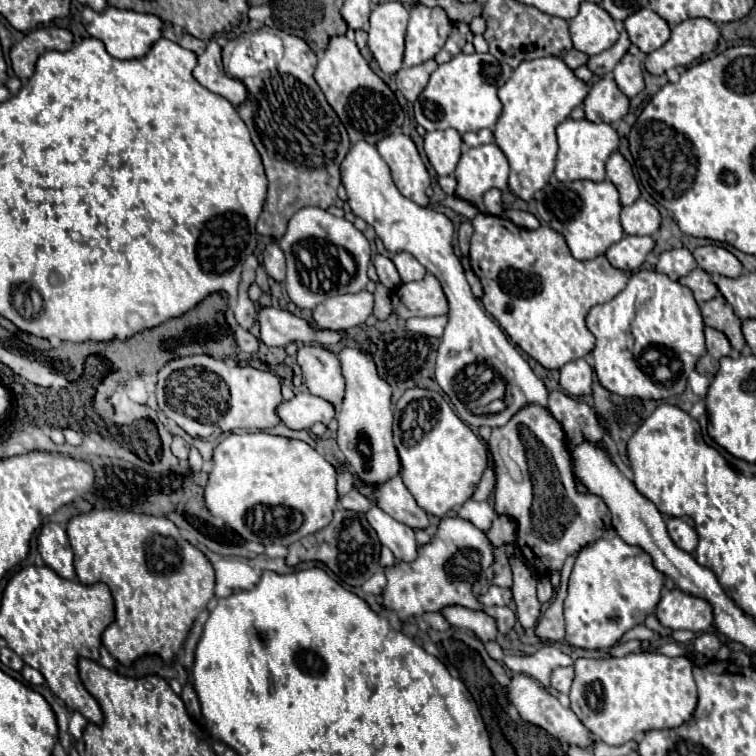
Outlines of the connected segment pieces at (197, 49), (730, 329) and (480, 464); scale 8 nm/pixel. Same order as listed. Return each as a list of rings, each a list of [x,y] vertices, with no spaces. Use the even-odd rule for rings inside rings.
[[[185,34],[183,38],[181,38],[181,42],[179,42],[183,48],[187,48],[187,50],[191,50],[191,52],[195,52],[195,54],[203,54],[205,52],[205,48],[207,48],[207,42],[203,42],[203,40],[199,40],[199,38],[195,38],[195,36],[191,36],[191,34]]]
[[[721,294],[715,296],[713,300],[703,302],[701,312],[703,312],[705,326],[721,330],[729,338],[729,342],[735,350],[743,350],[745,338],[741,334],[741,320],[735,316],[731,304],[727,304],[727,300]]]
[[[425,388],[407,390],[397,400],[393,416],[393,440],[403,466],[401,478],[417,504],[439,518],[465,504],[487,468],[487,448],[475,432],[453,414],[441,394]]]

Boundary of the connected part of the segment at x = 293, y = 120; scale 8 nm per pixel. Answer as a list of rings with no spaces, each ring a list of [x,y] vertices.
[[[281,32],[279,38],[285,46],[281,68],[263,68],[255,74],[255,82],[245,82],[249,96],[237,108],[263,158],[269,178],[269,194],[257,222],[257,232],[271,234],[275,240],[283,236],[287,220],[297,210],[305,206],[317,206],[323,210],[329,206],[343,206],[337,196],[337,186],[341,184],[339,164],[351,148],[345,126],[327,104],[313,78],[317,56],[309,44],[297,36]]]

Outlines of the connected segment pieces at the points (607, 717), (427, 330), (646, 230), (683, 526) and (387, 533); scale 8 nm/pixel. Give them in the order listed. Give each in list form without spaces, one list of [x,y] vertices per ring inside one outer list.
[[[651,652],[627,654],[623,658],[579,658],[575,662],[575,680],[569,694],[571,710],[591,730],[591,734],[609,746],[621,746],[647,730],[677,728],[691,718],[697,706],[697,688],[691,676],[691,668],[693,662],[685,656],[669,658]]]
[[[429,316],[429,318],[411,318],[405,320],[405,328],[415,332],[415,334],[423,334],[423,336],[431,336],[431,338],[441,338],[443,330],[447,324],[447,316]]]
[[[639,198],[635,204],[625,206],[621,210],[621,226],[623,226],[625,234],[651,236],[661,226],[661,214],[653,204]]]
[[[667,516],[665,522],[667,522],[669,538],[673,540],[673,544],[675,544],[677,548],[681,548],[681,550],[693,554],[695,548],[697,548],[697,532],[695,532],[695,528],[693,528],[689,522],[685,522],[683,518]]]
[[[375,504],[371,506],[371,510],[365,516],[367,516],[369,524],[373,526],[373,530],[377,532],[381,544],[387,546],[395,554],[397,560],[403,560],[403,562],[415,560],[417,540],[415,540],[415,532],[411,528],[397,522],[387,512],[377,508]]]

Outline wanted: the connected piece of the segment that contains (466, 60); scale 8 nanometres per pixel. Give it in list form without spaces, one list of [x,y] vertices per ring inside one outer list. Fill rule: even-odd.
[[[457,54],[449,62],[441,64],[427,84],[427,88],[417,98],[415,120],[425,130],[445,130],[455,128],[459,134],[477,132],[483,128],[493,128],[501,116],[503,104],[497,96],[499,86],[503,86],[513,74],[509,64],[499,62],[491,54]]]

